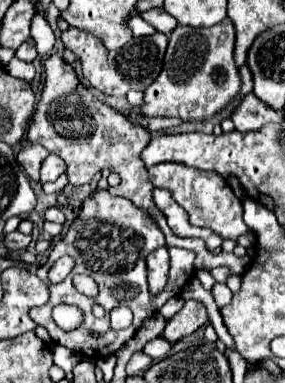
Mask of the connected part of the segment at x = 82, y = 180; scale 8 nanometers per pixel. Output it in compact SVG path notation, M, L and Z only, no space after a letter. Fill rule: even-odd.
M48 55L44 69L46 69L46 81L44 81L42 97L30 119L26 137L34 143L40 143L50 153L54 153L66 161L70 183L86 185L102 169L116 171L120 175L120 185L108 187L108 191L112 195L126 197L136 207L142 207L142 211L146 211L158 223L160 231L166 237L166 245L176 245L176 247L186 247L186 249L196 251L196 255L198 255L196 269L214 269L218 265L226 265L232 273L242 275L250 265L248 257L242 259L242 257L236 257L234 253L224 253L224 251L220 255L212 255L202 239L182 239L182 237L174 235L170 231L170 227L166 225L164 213L152 201L152 183L148 183L148 171L140 159L140 151L148 145L152 132L165 132L168 127L182 124L183 120L178 117L154 117L149 119L149 124L145 129L138 125L132 125L120 111L108 107L90 89L86 89L78 81L74 69L60 55Z

